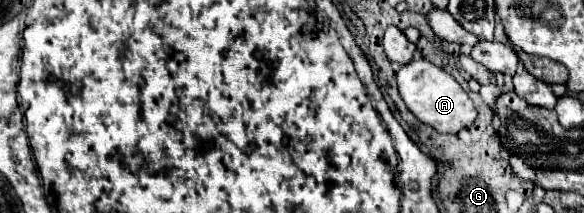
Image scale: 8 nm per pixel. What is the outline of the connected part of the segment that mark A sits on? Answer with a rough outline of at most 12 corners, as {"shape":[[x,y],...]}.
{"shape":[[416,57],[396,73],[406,107],[458,135],[476,107],[444,69]]}

